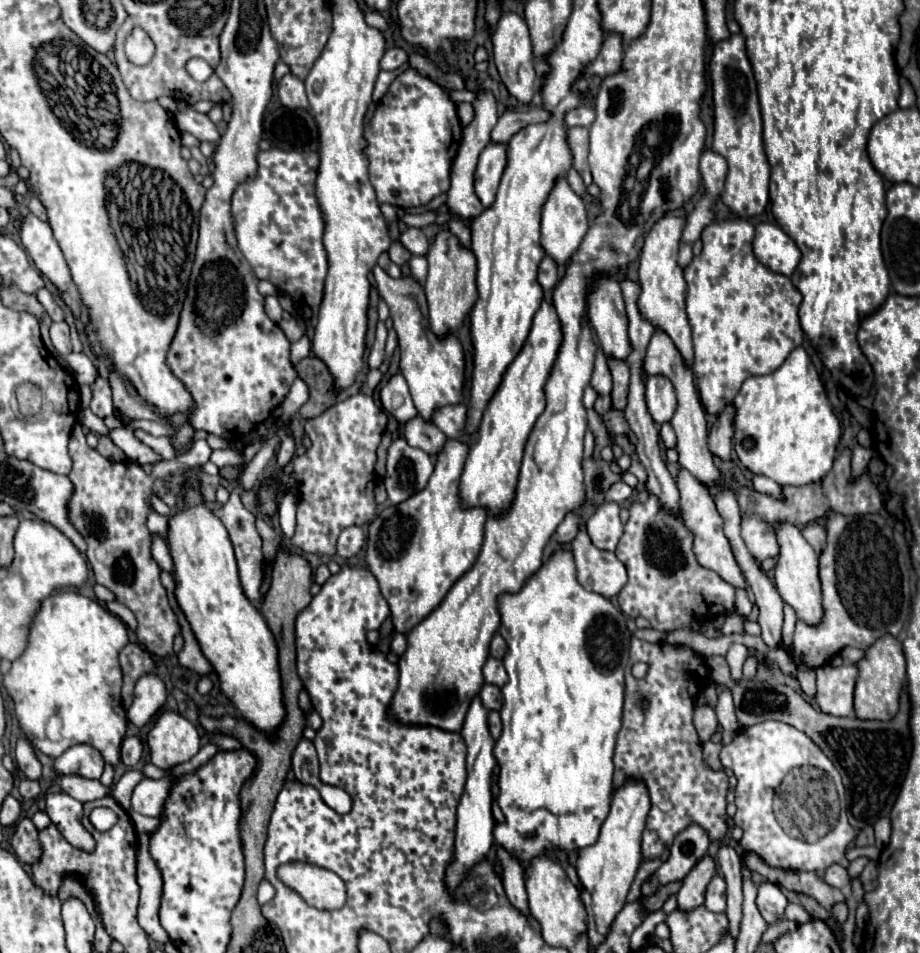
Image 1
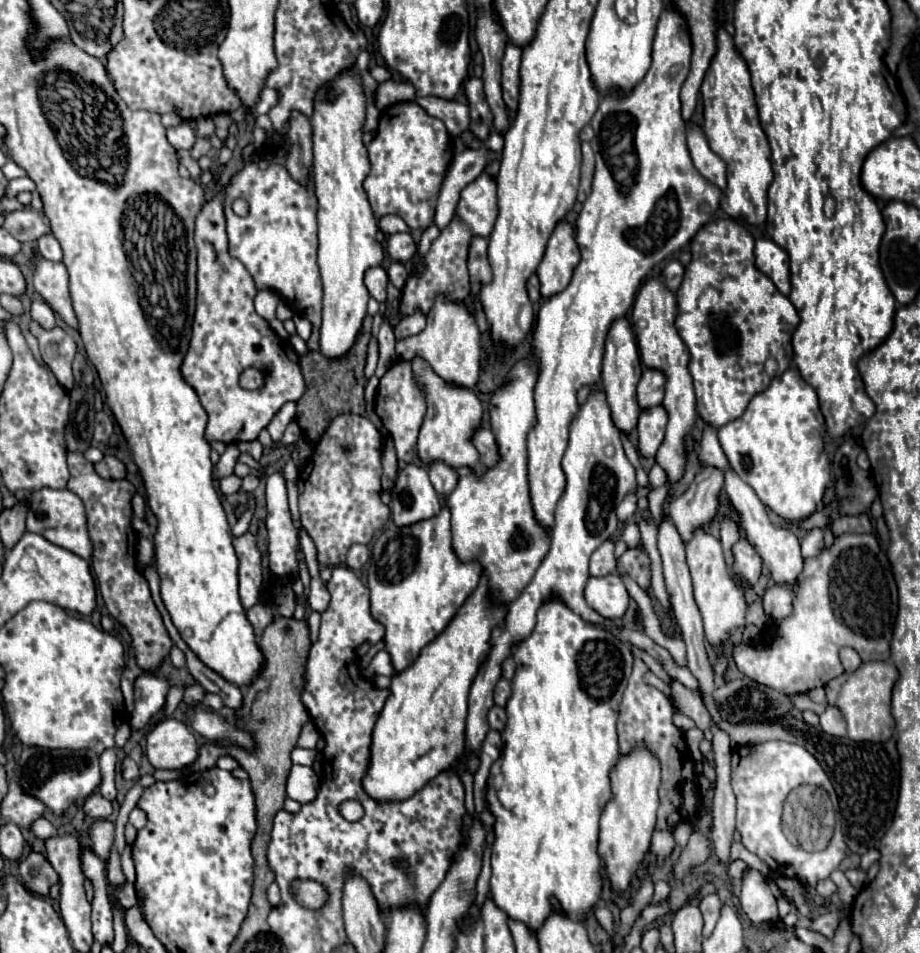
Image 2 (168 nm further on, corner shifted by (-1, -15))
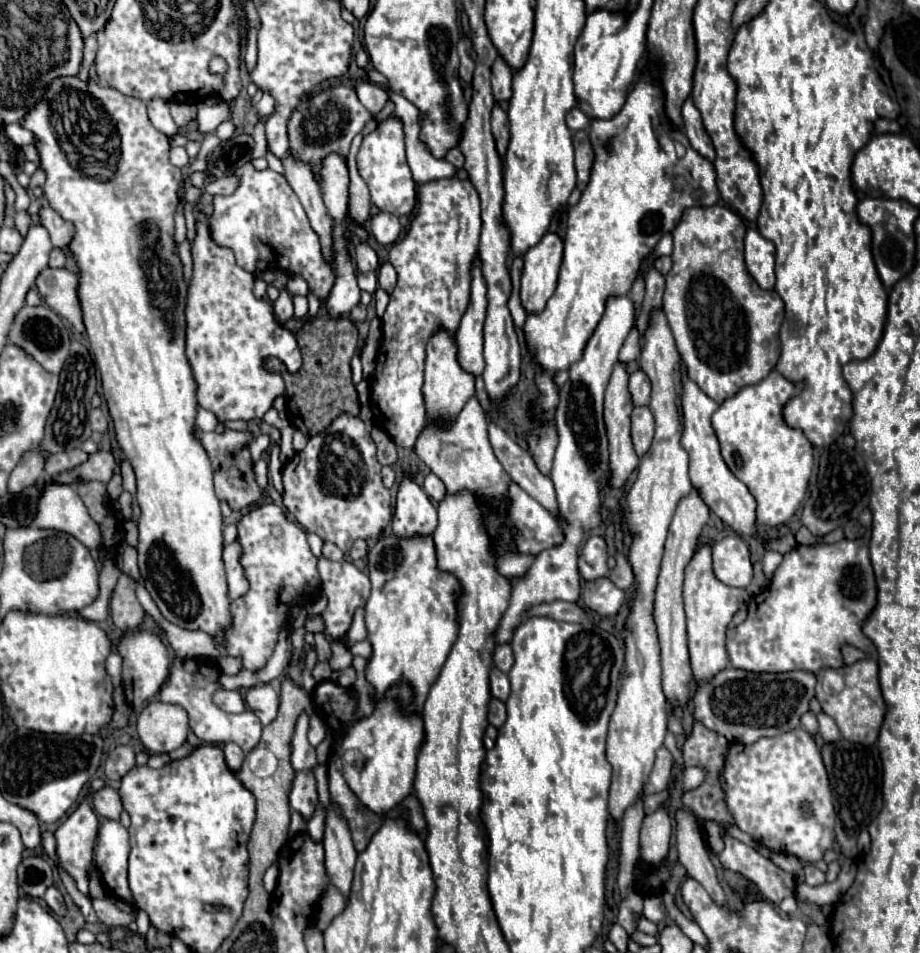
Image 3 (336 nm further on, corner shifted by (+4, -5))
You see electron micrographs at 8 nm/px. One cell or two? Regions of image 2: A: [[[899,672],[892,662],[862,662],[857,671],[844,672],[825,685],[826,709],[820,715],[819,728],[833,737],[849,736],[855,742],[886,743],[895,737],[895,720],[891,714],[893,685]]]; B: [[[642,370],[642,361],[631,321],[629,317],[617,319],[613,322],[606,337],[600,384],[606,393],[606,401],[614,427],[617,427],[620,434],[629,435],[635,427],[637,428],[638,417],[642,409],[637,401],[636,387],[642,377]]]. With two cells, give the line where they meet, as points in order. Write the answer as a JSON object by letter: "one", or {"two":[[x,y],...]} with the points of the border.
{"A":{"two":[[827,705],[833,705],[841,713],[847,735]]},"B":"one"}

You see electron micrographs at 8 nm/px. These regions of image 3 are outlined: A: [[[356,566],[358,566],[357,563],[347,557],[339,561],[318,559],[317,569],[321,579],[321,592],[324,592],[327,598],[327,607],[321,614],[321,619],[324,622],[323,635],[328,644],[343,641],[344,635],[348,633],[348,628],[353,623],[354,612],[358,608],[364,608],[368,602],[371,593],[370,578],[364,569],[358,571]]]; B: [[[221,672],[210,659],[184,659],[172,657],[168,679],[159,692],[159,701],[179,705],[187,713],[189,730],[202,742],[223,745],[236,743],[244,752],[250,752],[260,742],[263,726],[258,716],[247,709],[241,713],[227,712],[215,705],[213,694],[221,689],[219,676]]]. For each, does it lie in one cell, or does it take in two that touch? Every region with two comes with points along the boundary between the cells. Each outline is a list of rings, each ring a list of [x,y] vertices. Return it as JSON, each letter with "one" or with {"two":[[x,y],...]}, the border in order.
{"A":"one","B":"one"}

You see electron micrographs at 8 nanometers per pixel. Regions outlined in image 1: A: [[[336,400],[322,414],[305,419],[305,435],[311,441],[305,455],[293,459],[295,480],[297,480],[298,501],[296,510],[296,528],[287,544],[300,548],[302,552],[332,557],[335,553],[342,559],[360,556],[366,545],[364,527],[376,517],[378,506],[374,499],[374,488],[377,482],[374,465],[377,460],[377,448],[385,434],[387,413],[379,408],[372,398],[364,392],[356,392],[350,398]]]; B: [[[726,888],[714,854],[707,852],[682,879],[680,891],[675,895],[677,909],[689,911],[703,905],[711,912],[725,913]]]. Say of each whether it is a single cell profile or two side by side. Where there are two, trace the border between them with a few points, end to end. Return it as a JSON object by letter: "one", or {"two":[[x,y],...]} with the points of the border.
{"A":{"two":[[363,527],[359,525],[344,527],[336,536],[335,548],[337,552]]},"B":{"two":[[718,873],[709,880],[705,887],[703,904]]}}

